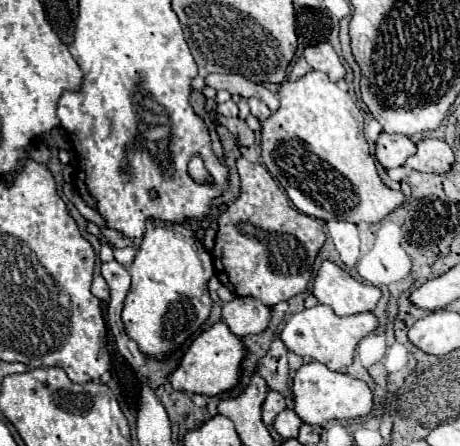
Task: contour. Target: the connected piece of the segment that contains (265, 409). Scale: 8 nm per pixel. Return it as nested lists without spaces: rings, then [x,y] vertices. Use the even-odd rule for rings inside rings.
[[[270,390],[264,404],[262,404],[262,420],[266,426],[272,426],[276,414],[280,414],[282,410],[286,408],[286,402],[284,402],[284,396],[280,392],[274,392]]]

